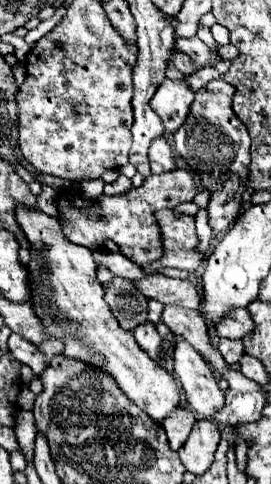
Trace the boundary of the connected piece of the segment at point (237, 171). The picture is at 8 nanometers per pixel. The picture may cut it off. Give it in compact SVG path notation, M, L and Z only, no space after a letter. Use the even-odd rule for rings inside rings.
M212 80L202 90L190 106L190 114L174 134L176 152L188 162L188 166L200 174L206 190L212 192L208 204L210 226L214 232L224 232L234 224L240 214L240 196L244 192L244 178L248 178L248 132L236 118L232 118L232 86L226 80Z

